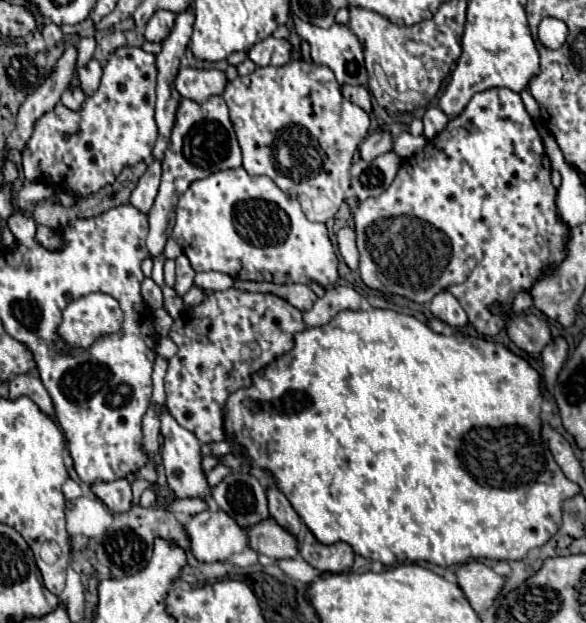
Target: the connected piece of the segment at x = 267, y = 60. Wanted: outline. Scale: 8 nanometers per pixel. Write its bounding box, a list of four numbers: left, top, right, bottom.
[248,37,292,67]

